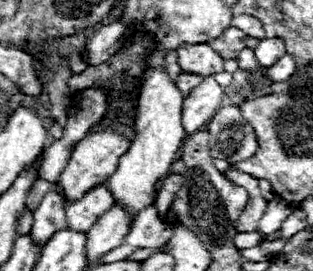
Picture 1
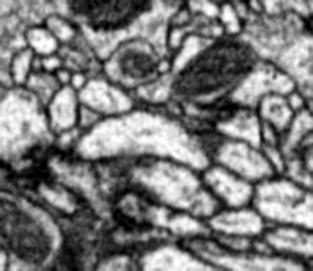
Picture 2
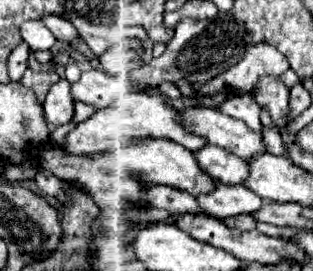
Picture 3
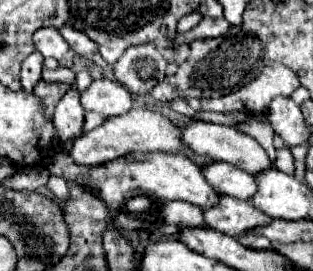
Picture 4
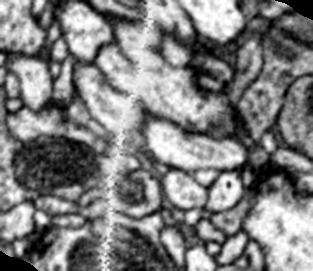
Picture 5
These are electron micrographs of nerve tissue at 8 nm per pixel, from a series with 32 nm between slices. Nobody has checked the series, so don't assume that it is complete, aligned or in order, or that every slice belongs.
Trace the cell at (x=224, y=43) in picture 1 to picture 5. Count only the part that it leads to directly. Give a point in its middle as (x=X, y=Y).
(x=229, y=221)

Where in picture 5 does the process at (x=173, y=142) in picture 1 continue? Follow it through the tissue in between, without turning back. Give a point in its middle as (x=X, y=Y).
(x=173, y=146)

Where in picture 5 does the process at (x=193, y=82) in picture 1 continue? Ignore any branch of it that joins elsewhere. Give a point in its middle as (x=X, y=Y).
(x=205, y=176)

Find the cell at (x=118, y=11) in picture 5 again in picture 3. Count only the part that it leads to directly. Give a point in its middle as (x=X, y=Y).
(x=279, y=214)

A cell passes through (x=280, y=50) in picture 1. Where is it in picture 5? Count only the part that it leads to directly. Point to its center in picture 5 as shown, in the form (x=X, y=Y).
(x=200, y=267)

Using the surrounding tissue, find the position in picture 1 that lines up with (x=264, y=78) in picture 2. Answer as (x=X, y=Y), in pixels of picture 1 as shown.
(x=189, y=261)

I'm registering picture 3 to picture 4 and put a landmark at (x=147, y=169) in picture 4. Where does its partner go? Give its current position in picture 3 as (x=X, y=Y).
(x=134, y=152)

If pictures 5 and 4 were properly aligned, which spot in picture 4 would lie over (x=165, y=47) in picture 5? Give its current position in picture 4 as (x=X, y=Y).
(x=193, y=210)

